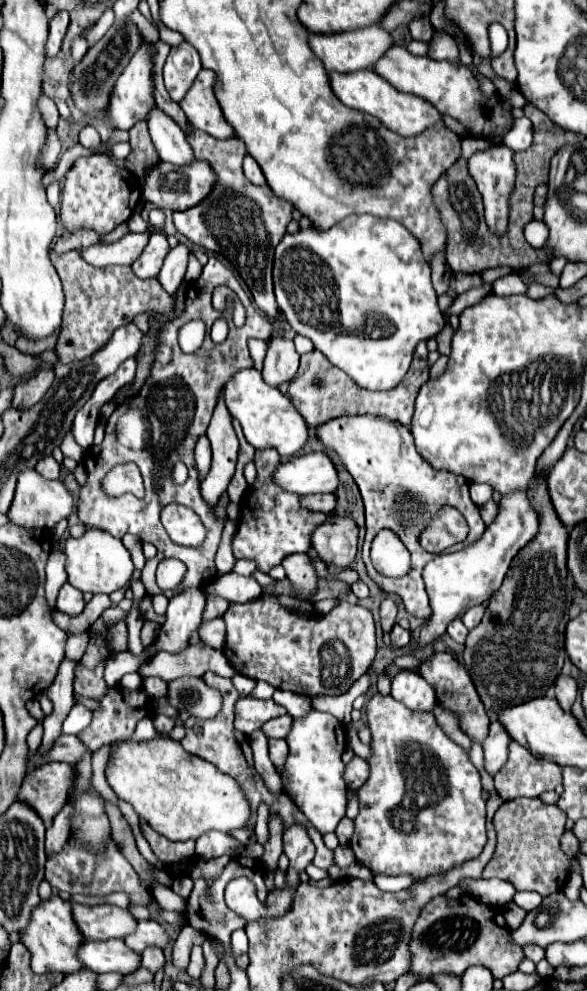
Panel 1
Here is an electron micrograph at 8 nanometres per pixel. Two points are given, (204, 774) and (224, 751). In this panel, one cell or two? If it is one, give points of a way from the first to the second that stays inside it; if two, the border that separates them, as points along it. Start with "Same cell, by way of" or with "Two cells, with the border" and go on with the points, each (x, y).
Two cells, with the border (180, 742), (188, 753), (201, 757), (204, 761), (214, 765), (218, 771), (235, 779), (239, 783), (242, 792)

